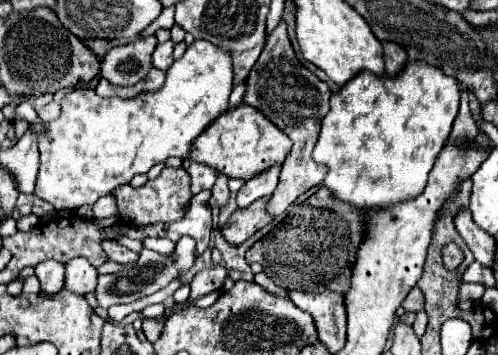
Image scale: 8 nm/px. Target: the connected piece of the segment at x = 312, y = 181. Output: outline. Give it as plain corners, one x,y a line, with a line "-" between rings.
280,20
280,24
268,36
258,62
250,70
248,90
244,96
244,104
250,104
258,108
260,112
264,112
264,116
268,116
294,142
288,158
282,164
278,188
274,190
268,202
268,212
274,216
282,214
306,190
310,190
316,184
322,184
326,176
326,168
318,166
312,160
312,148
320,132
320,122
328,114
330,96
332,92
328,84
318,80
308,68
304,68
298,62
294,48
290,44
290,38
288,38
288,26
284,20

